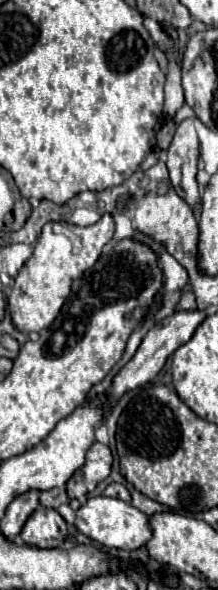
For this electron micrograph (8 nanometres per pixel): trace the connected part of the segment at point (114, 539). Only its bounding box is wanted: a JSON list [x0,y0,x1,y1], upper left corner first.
[75,495,151,551]

